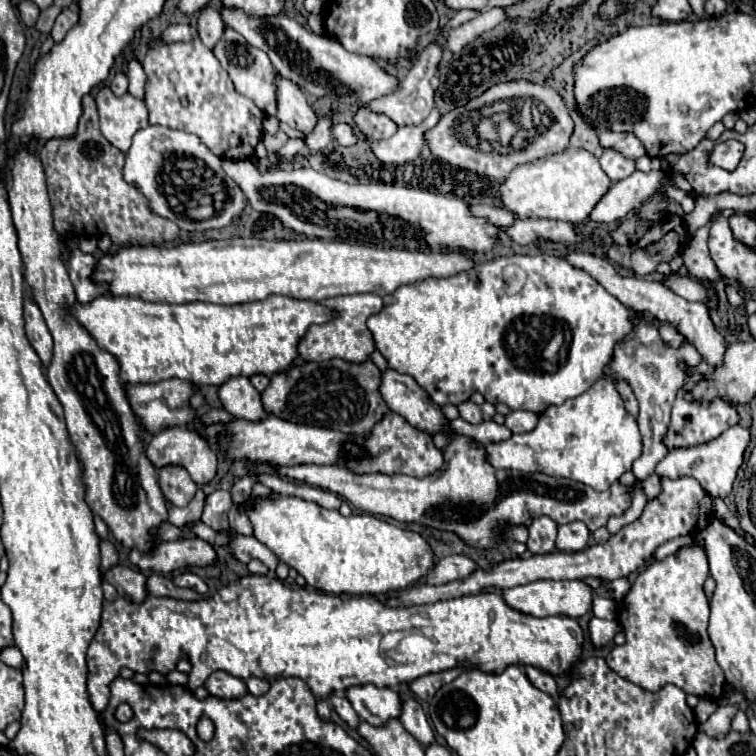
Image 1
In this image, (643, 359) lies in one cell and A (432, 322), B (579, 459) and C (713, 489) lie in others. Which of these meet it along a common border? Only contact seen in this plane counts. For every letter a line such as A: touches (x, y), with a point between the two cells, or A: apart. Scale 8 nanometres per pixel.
A: touches (633, 330)
B: touches (641, 441)
C: touches (661, 460)

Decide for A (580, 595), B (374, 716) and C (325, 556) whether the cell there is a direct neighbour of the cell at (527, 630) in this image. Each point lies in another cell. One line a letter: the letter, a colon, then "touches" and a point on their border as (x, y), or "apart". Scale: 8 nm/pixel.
A: touches (531, 614)
B: touches (372, 684)
C: touches (341, 594)

